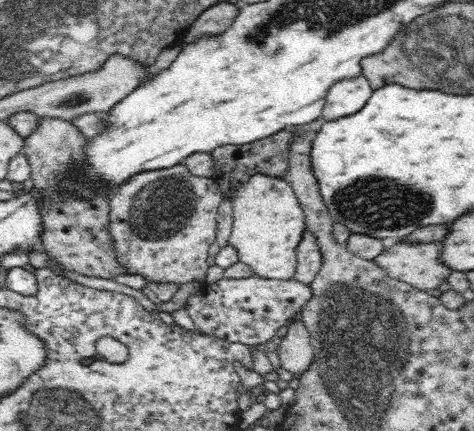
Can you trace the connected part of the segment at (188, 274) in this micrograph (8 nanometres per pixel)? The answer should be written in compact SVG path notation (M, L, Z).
M183 162L172 168L138 172L124 180L110 196L109 231L120 264L130 274L141 274L146 282L201 282L206 284L208 250L216 236L218 208L224 199L212 178L194 176Z

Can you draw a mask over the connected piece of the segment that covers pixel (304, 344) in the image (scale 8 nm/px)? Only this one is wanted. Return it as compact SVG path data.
M298 319L288 324L288 333L281 340L278 356L282 366L298 377L302 372L310 368L313 358L313 349L310 335L304 323Z

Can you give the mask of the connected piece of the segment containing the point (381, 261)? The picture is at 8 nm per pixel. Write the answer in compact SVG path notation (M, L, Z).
M400 240L379 254L374 261L388 273L388 276L408 283L419 291L431 293L433 290L439 289L444 282L448 282L448 277L454 271L441 260L440 250L442 250L442 244L438 244L436 241L410 242L409 240Z

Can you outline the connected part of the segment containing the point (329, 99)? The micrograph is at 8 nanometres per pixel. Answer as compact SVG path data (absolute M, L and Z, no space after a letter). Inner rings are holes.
M360 76L356 80L338 82L328 90L322 117L326 121L346 118L346 116L358 112L370 100L374 92L370 82L364 76Z

